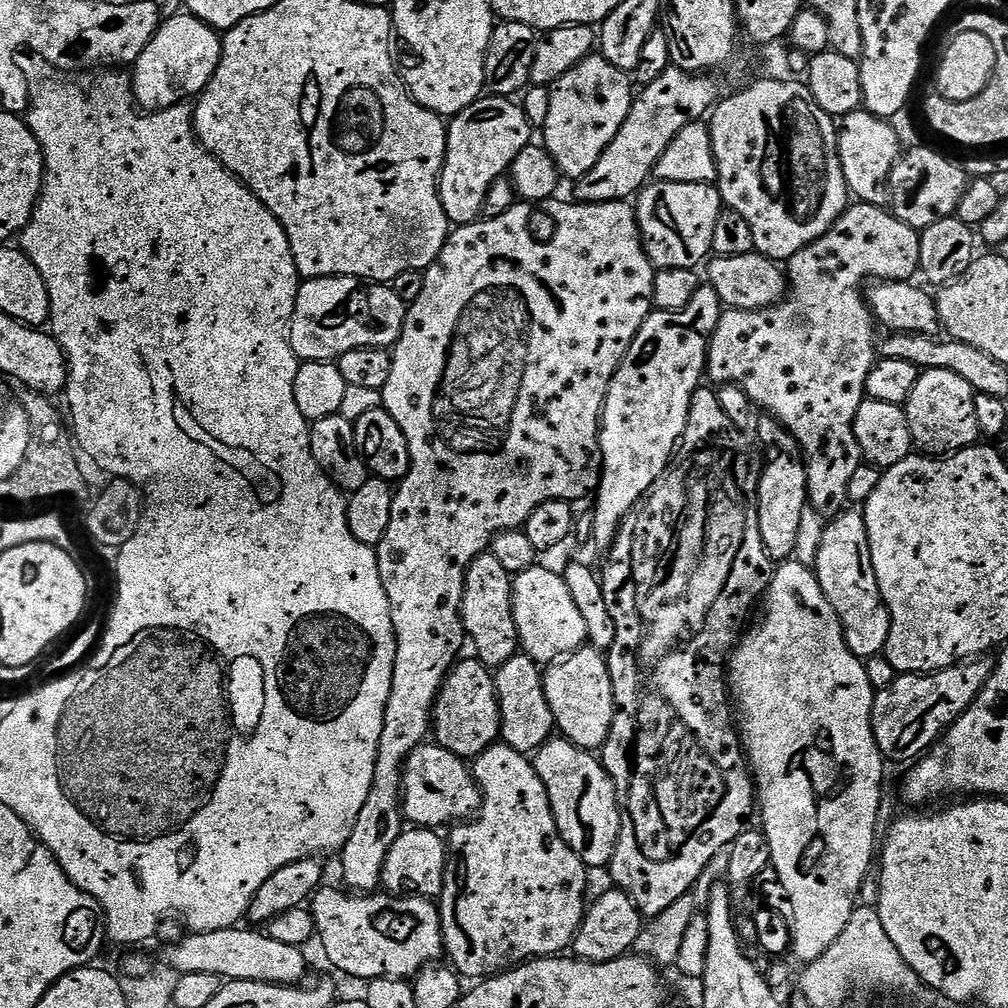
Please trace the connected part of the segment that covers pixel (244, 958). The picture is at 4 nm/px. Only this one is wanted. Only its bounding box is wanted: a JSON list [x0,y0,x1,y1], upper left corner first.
[168,926,308,984]

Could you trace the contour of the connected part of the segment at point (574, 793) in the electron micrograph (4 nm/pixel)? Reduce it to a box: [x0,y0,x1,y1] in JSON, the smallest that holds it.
[534,738,620,869]

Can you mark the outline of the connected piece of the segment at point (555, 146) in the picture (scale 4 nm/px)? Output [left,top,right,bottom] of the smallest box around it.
[542,54,634,177]

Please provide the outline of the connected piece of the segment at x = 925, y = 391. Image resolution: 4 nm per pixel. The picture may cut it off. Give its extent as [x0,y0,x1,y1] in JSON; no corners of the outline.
[906,368,981,458]

